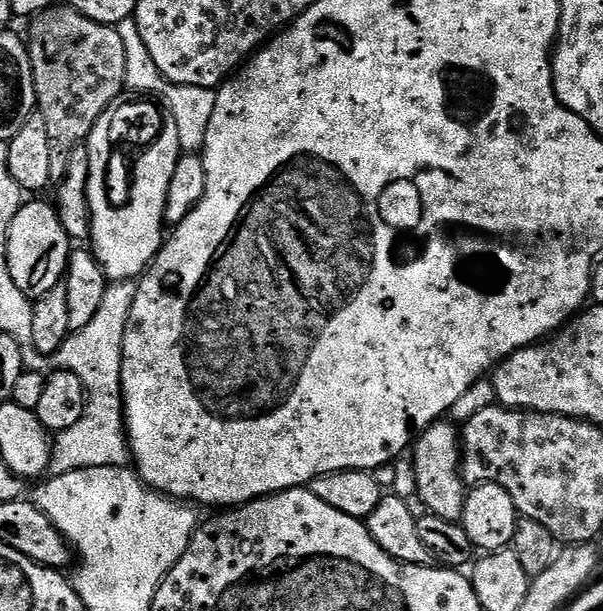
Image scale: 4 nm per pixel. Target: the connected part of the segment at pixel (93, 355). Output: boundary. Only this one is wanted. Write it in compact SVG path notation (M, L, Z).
M130 280L108 283L105 302L93 317L93 322L79 332L72 332L63 343L62 371L77 374L87 391L87 405L81 422L54 437L51 450L51 476L69 474L82 468L113 466L122 468L128 463L127 425L123 419L123 387L121 362L125 326L135 301L136 285Z

